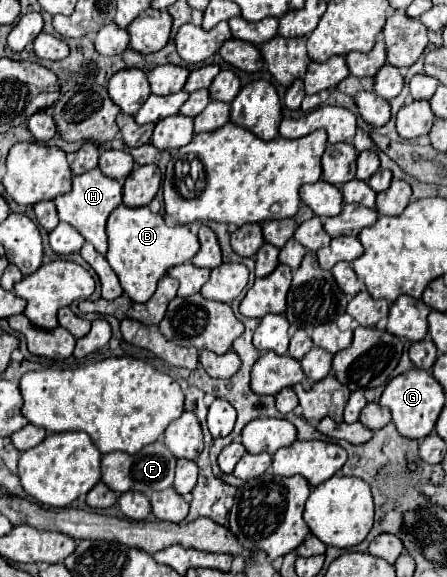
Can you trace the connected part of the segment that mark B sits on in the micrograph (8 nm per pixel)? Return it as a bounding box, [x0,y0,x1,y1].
[106,204,200,302]

